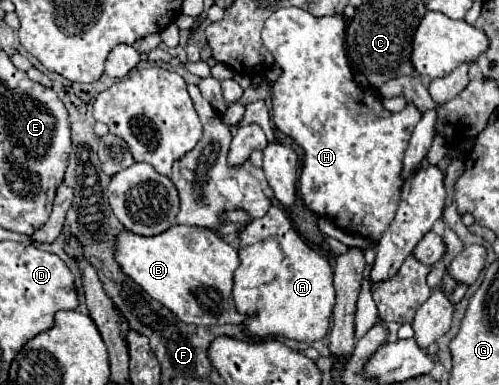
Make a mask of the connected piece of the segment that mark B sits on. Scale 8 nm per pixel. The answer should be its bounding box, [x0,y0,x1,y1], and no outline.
[114,224,244,324]

